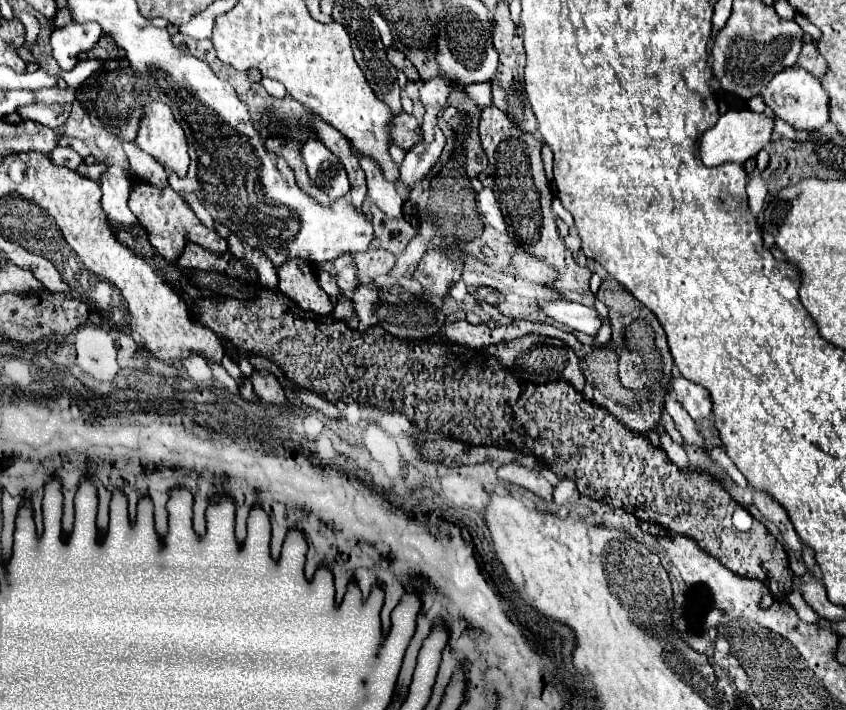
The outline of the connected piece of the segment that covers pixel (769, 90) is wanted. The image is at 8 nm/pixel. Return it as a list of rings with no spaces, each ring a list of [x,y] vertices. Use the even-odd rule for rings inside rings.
[[[792,66],[788,70],[782,70],[768,82],[768,86],[762,92],[762,98],[766,106],[784,122],[788,122],[794,130],[820,130],[828,122],[828,96],[812,74],[806,70],[800,70],[798,66]]]

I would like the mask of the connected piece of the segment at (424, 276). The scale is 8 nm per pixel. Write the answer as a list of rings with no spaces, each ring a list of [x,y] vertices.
[[[442,248],[442,252],[428,250],[424,254],[424,258],[420,260],[420,264],[414,272],[414,280],[418,280],[422,284],[424,294],[444,298],[448,294],[448,290],[460,280],[462,264],[450,262],[446,254],[452,254],[452,250],[448,250],[448,248]]]

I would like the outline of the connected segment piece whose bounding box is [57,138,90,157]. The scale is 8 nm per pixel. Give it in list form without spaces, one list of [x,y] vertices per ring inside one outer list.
[[[60,138],[64,144],[57,144],[62,147],[70,146],[75,151],[77,151],[82,157],[87,157],[90,155],[90,150],[81,140],[75,138]]]

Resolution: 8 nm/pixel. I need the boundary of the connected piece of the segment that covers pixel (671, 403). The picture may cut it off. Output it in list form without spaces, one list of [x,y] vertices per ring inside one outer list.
[[[666,394],[666,398],[664,398],[664,408],[666,408],[666,412],[672,416],[672,420],[674,420],[678,432],[684,436],[684,440],[686,440],[688,444],[700,448],[702,452],[706,452],[704,436],[702,436],[702,432],[698,430],[696,422],[688,416],[688,412],[686,412],[670,394]]]

